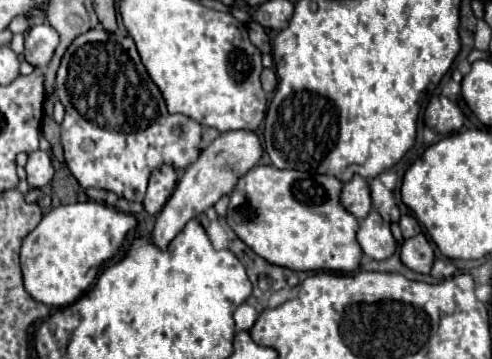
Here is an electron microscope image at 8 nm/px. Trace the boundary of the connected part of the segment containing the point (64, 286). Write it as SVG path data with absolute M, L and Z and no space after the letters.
M97 201L59 205L51 209L21 245L25 291L35 301L49 307L65 307L75 303L75 299L79 299L95 281L101 265L119 251L123 239L133 227L137 227L133 215L121 213Z

